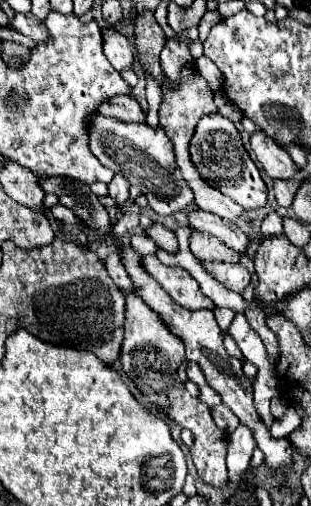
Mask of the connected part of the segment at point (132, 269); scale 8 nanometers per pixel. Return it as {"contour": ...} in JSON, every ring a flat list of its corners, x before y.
{"contour":[[123,249,121,251,123,255,123,263,127,267,127,273,131,275,133,283,139,287,141,293,137,293,139,297,143,297,143,301,159,313,159,317,163,319,163,323,169,327,171,333,175,333,179,339,183,339,185,343,185,349,187,349,187,359,189,361,197,361,199,367,203,369,205,373,205,379,207,383,221,395,223,403,239,417,241,423,245,423,247,427,253,429,255,433,255,439,257,439,257,447,265,453,271,453,271,461,281,461,281,465,289,465,291,463,291,449,289,449,289,443,287,439,271,439,269,435,269,429,259,421,259,415,253,407,253,383,251,379,247,379,243,375,243,363,231,355,227,355,225,347,223,347,223,333,215,321,215,315,213,311,209,309,197,309,197,311,187,311,183,307,179,307,161,287,159,283,155,283,143,269,141,269,141,263,139,263,139,255,133,251,133,249]]}

